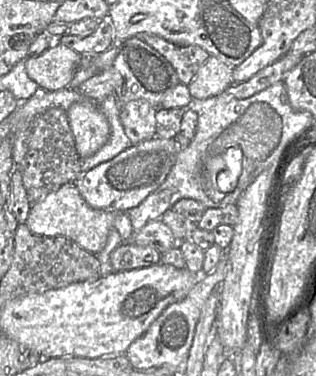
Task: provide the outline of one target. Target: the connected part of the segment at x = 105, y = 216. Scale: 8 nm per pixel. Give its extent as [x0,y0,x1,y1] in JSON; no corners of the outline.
[26,183,117,254]

